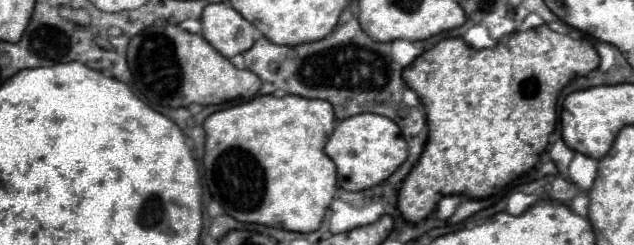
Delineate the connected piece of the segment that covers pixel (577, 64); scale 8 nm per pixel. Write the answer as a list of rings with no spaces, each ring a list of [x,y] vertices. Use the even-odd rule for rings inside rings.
[[[546,23],[510,35],[494,49],[474,49],[464,39],[442,39],[430,51],[422,53],[412,65],[402,71],[402,77],[410,89],[420,97],[428,119],[428,143],[424,157],[404,179],[398,209],[408,223],[420,223],[426,219],[442,195],[468,195],[472,199],[484,199],[500,193],[508,183],[530,171],[548,146],[548,137],[554,131],[558,112],[556,104],[560,91],[578,75],[588,75],[598,69],[600,55],[584,39],[572,39],[552,31]]]

